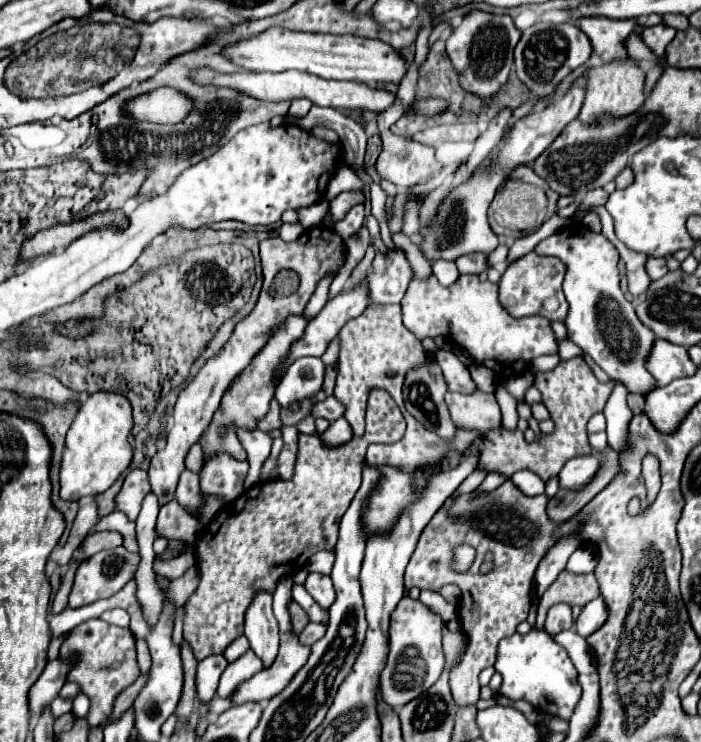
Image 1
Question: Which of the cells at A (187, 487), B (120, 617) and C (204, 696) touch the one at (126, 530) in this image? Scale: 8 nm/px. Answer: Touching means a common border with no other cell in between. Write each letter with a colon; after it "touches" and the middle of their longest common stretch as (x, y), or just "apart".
A: apart
B: apart
C: apart

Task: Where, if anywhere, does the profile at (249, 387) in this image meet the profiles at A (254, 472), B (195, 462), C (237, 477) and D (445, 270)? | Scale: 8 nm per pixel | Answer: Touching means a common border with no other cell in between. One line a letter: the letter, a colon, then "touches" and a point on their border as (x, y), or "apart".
A: touches (240, 440)
B: touches (202, 452)
C: touches (228, 455)
D: apart

